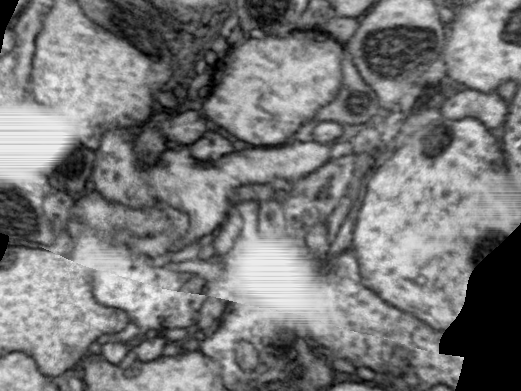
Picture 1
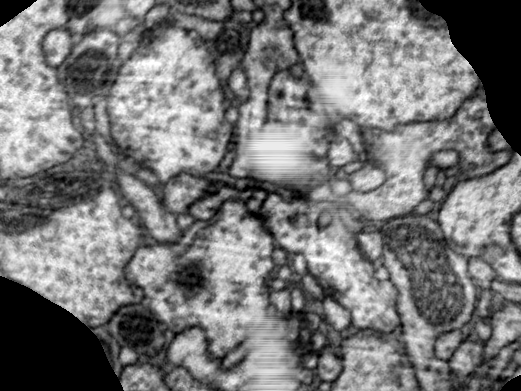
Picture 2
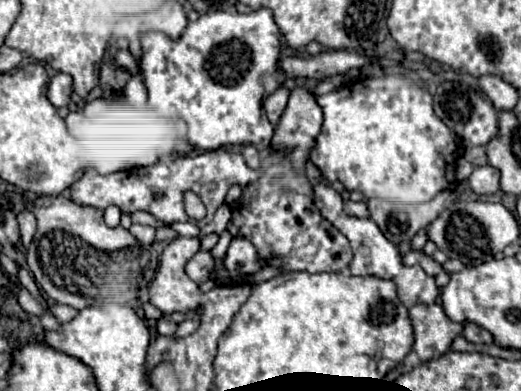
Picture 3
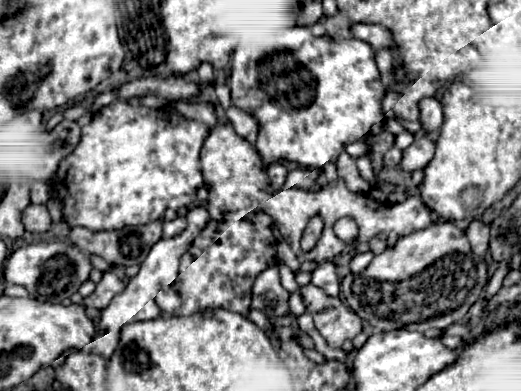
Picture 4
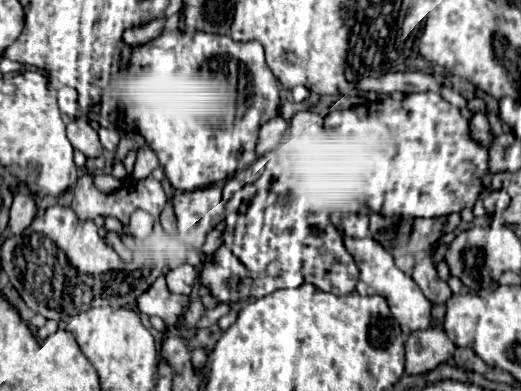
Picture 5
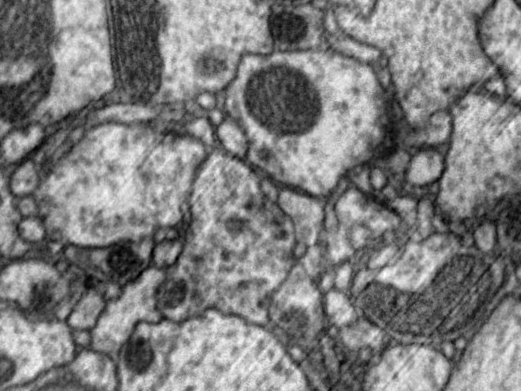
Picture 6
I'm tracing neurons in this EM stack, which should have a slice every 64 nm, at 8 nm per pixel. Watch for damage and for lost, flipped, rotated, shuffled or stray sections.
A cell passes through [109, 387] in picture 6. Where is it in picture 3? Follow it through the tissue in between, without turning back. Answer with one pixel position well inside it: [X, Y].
[433, 334]

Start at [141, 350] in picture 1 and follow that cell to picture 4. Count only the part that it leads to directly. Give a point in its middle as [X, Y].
[417, 156]

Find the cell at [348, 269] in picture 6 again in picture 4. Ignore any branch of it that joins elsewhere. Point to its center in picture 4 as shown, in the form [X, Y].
[323, 277]

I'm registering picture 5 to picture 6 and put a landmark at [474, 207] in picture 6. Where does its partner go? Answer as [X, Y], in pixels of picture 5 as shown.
[37, 173]

